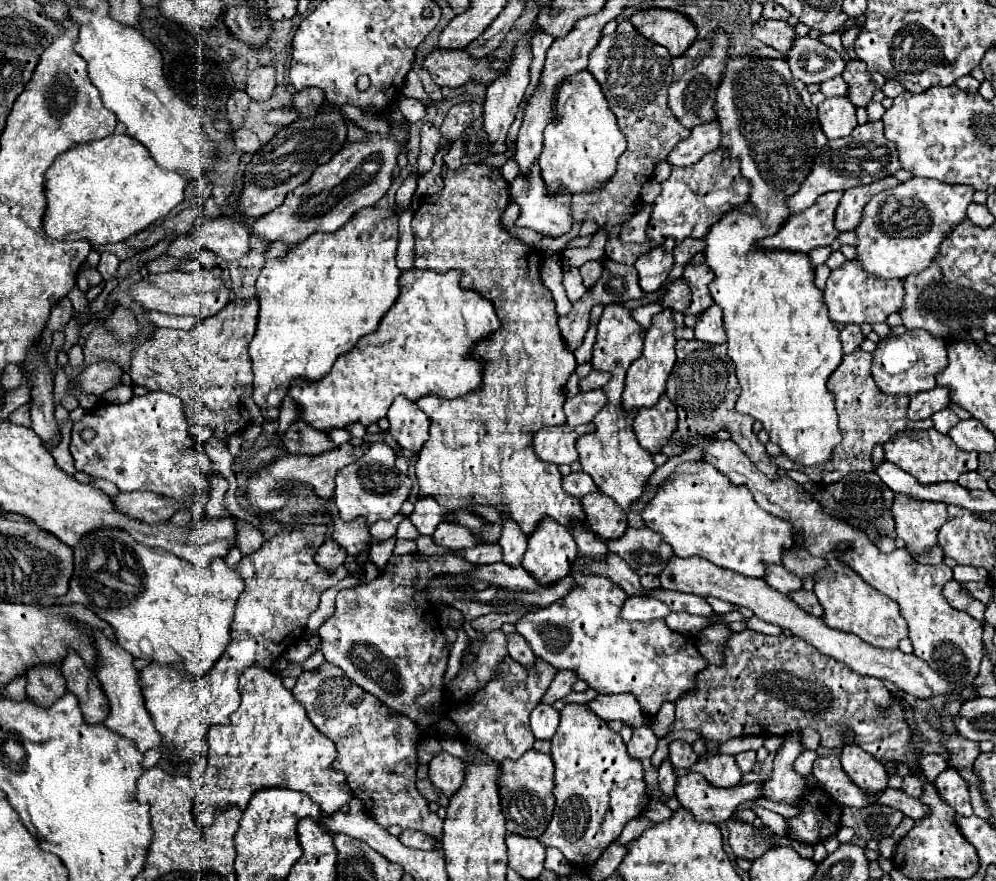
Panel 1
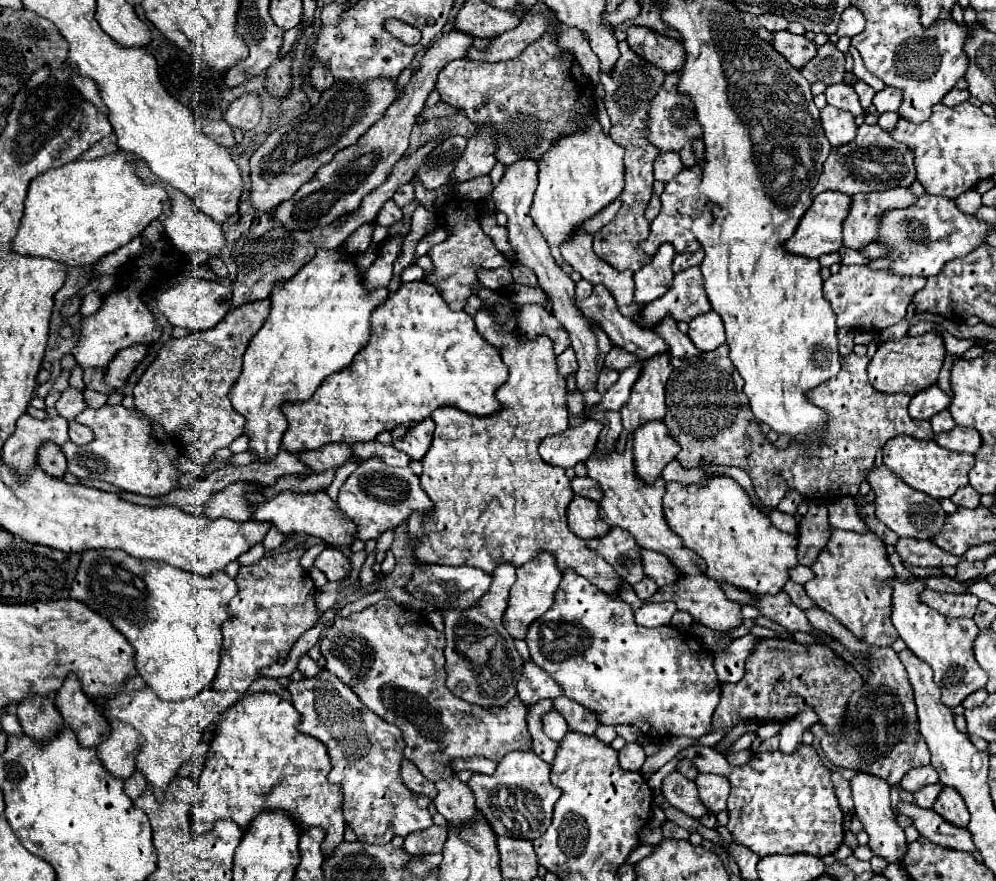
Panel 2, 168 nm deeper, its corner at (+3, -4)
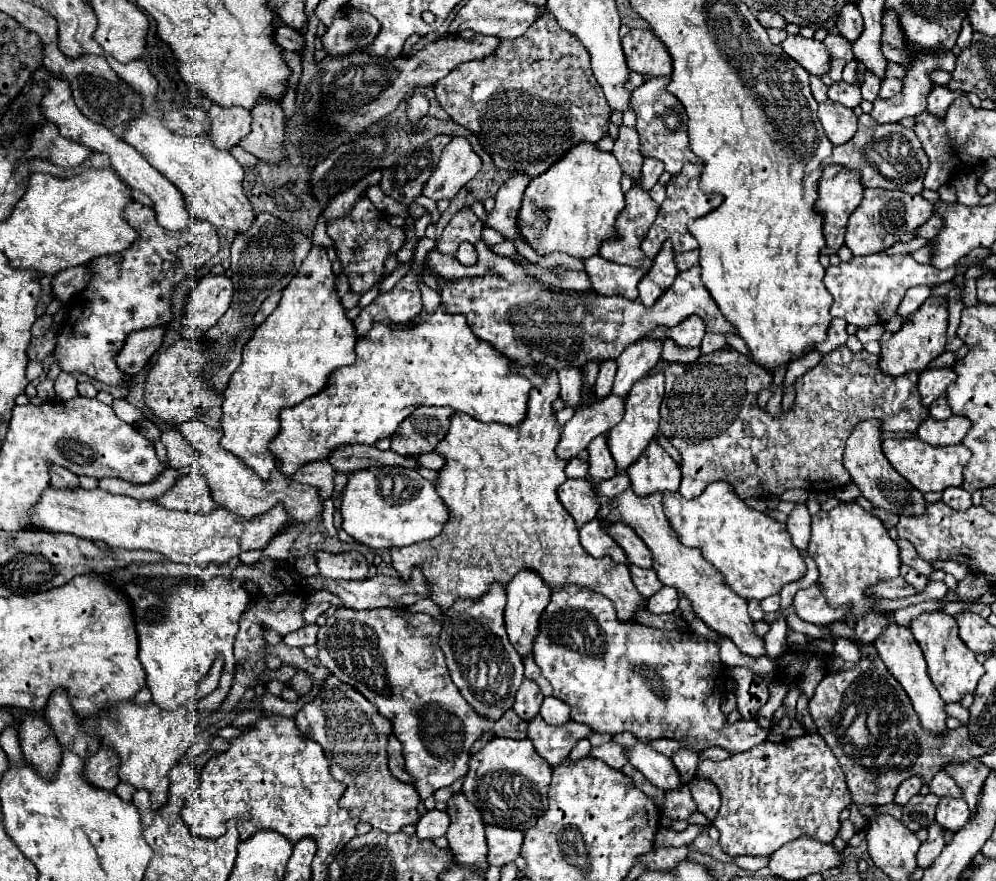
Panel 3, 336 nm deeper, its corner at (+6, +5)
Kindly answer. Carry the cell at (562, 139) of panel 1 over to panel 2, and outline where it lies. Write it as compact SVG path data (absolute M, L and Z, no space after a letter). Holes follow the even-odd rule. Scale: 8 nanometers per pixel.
M595 116L583 118L583 122L589 128L587 132L565 136L565 138L557 140L557 146L553 146L545 154L545 160L541 160L541 164L539 164L539 186L537 186L537 192L535 192L533 206L531 206L531 218L533 218L535 226L543 232L545 240L551 246L561 246L563 242L567 242L569 238L573 238L575 232L583 228L585 220L589 220L595 214L599 214L625 188L623 148L617 146L617 144L613 144L613 140L603 134L603 130L601 130L601 126L599 126L599 122L597 122Z

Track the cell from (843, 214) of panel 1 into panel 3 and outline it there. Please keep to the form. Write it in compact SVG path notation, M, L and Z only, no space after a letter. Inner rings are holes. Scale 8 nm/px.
M864 189L864 199L858 209L850 215L846 227L846 247L854 255L872 255L894 245L896 241L910 241L914 229L928 221L932 215L932 205L920 195L910 195L906 191L894 189Z

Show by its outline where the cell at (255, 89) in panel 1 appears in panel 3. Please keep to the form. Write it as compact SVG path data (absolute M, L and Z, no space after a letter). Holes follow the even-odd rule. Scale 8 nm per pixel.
M212 103L208 115L212 121L208 137L220 149L232 149L244 135L250 133L252 115L244 107L218 107Z

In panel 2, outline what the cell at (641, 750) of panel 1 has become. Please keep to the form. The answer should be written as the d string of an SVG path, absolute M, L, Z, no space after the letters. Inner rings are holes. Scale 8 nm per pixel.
M625 744L623 750L619 750L619 766L623 770L639 770L645 760L645 752L639 744Z

